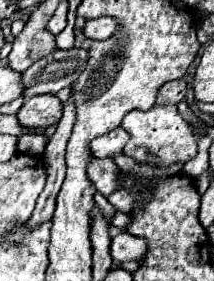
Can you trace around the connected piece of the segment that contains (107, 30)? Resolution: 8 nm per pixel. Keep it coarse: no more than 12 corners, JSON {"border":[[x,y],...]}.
{"border":[[111,17],[87,19],[83,35],[103,41],[117,29]]}

